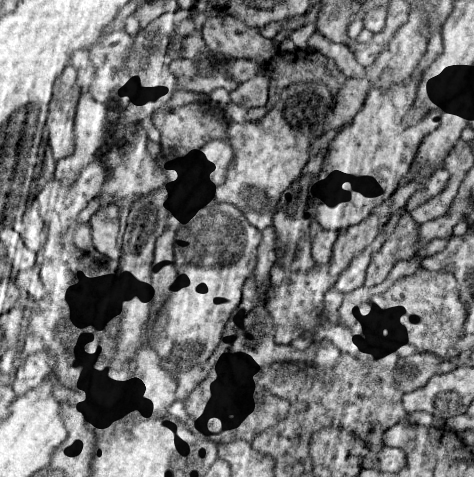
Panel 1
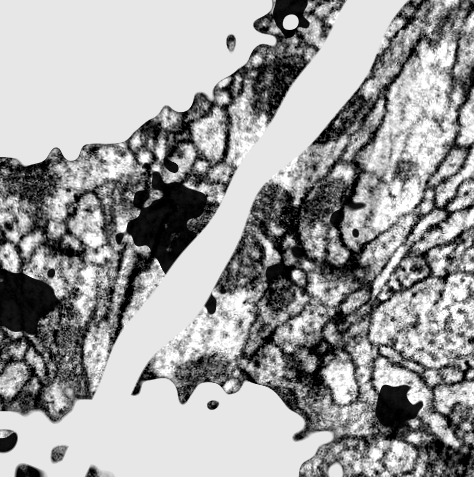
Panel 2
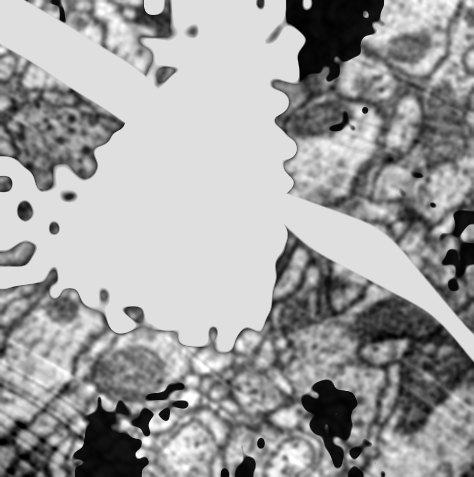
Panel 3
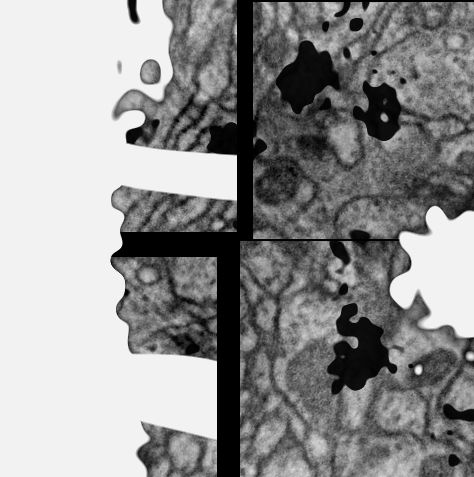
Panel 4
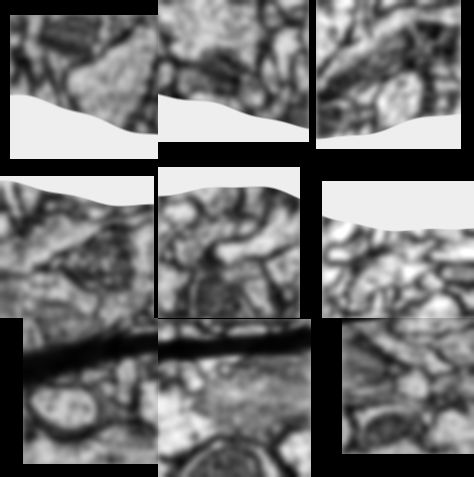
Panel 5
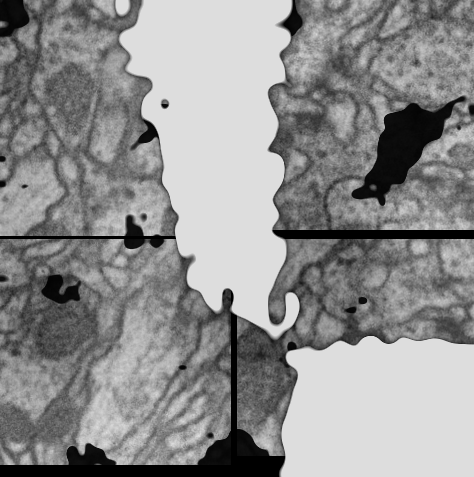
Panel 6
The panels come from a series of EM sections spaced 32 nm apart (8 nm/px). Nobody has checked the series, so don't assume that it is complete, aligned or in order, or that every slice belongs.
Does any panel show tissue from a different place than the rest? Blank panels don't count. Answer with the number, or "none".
5

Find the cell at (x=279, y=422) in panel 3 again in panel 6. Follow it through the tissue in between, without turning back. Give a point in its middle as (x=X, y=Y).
(x=366, y=324)

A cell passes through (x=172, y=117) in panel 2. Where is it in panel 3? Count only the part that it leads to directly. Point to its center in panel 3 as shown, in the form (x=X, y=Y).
(x=256, y=394)

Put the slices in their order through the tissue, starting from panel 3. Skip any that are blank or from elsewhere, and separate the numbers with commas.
3, 2, 4, 6, 1

